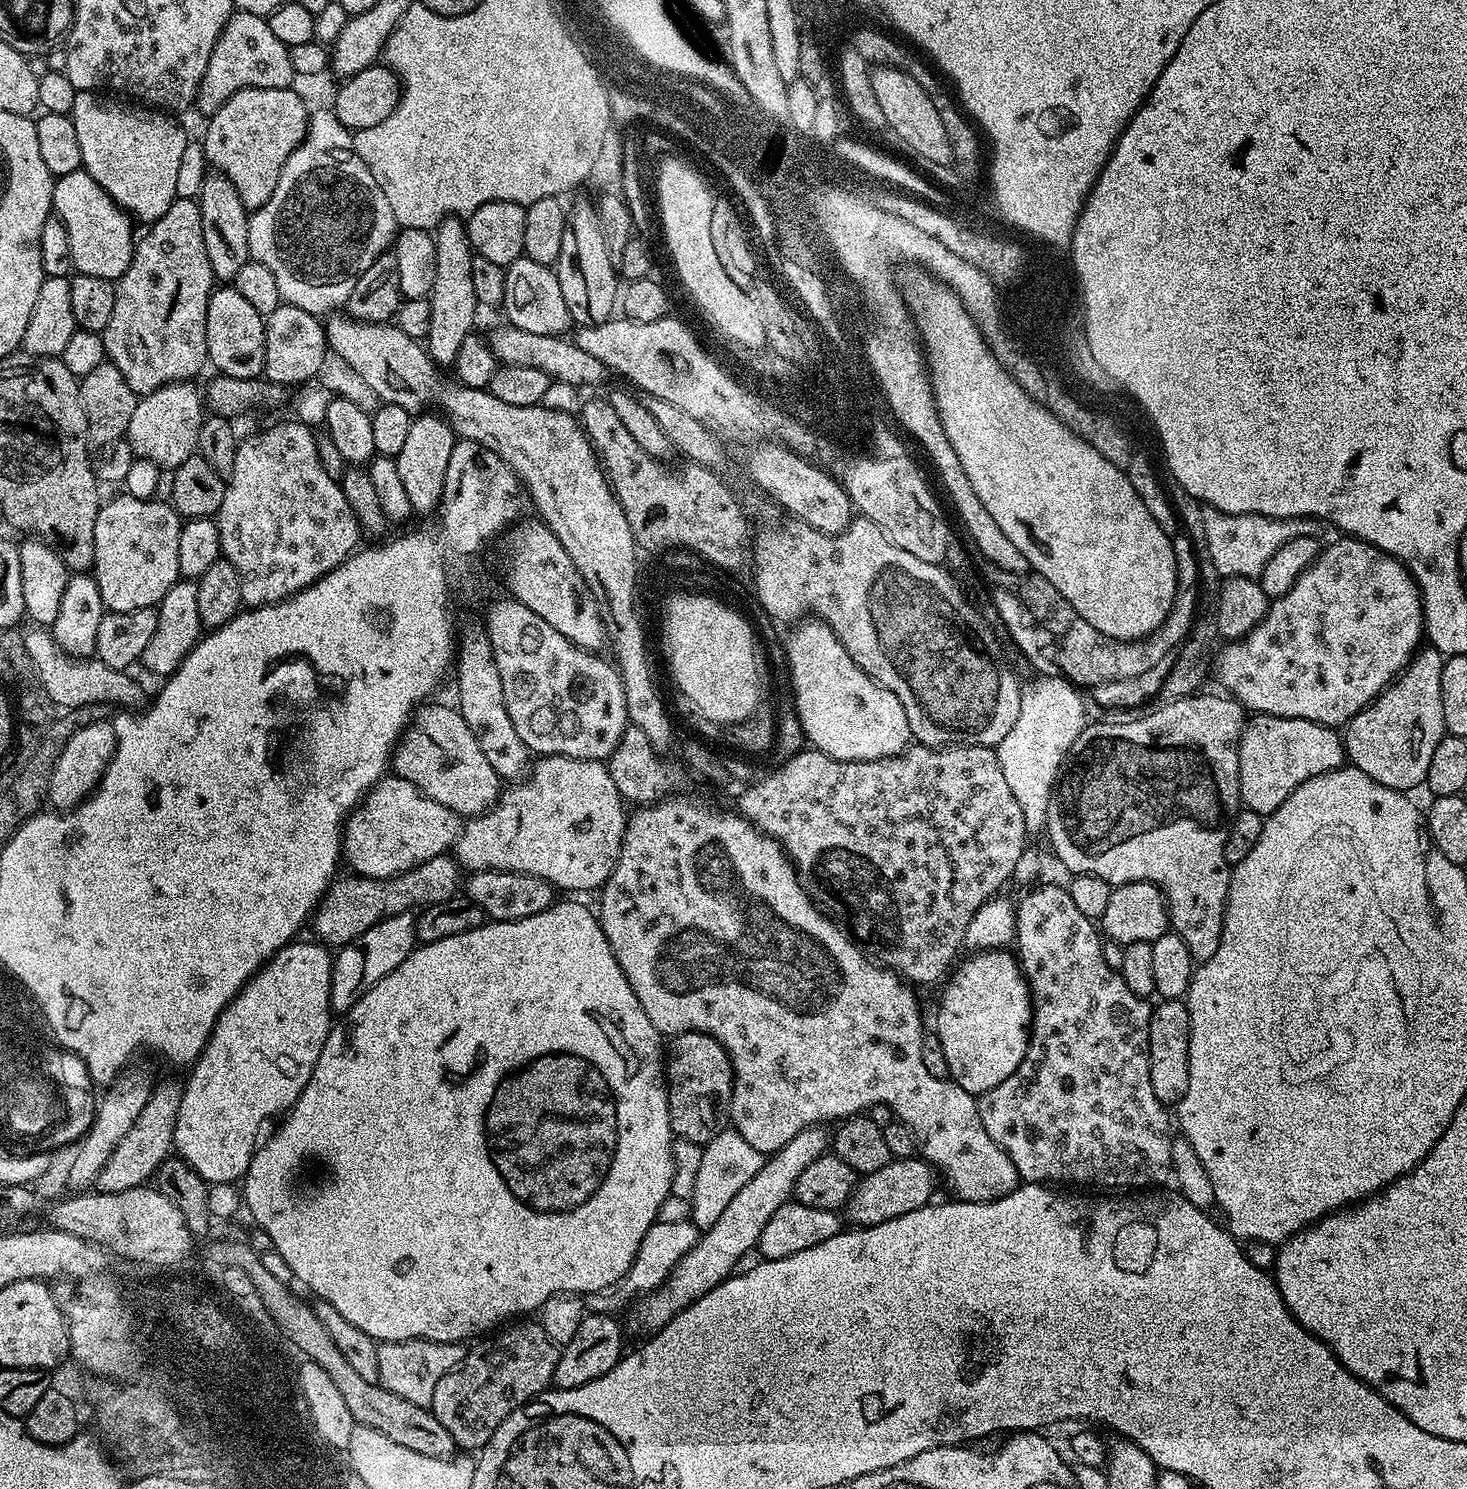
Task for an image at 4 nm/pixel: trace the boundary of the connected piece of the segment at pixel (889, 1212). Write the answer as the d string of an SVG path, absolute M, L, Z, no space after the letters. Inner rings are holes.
M909 1158L906 1160L897 1160L897 1159L892 1159L889 1164L886 1166L882 1166L882 1170L874 1170L873 1172L867 1173L857 1183L856 1188L852 1192L852 1197L848 1199L847 1205L846 1205L846 1216L848 1212L848 1216L850 1219L852 1219L851 1223L853 1225L859 1226L861 1228L869 1228L870 1226L874 1226L875 1224L881 1224L882 1222L890 1222L890 1218L902 1218L902 1214L910 1214L910 1210L918 1210L920 1207L922 1207L924 1204L929 1203L933 1199L932 1196L932 1191L935 1190L937 1184L938 1188L938 1176L937 1173L934 1171L933 1167L931 1164L928 1163L927 1160L923 1158Z

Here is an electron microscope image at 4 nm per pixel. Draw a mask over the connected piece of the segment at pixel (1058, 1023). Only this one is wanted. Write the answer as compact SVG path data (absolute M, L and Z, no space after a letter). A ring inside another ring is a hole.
M1041 883L1039 886L1025 891L1023 893L1025 896L1021 898L1020 904L1018 900L1018 903L1015 905L1016 939L1014 941L1014 952L1018 957L1018 963L1023 971L1024 977L1028 979L1028 989L1032 991L1032 1026L1028 1038L1028 1049L1022 1058L1022 1062L1018 1066L1018 1070L1014 1074L1010 1074L1010 1078L1006 1078L1006 1082L1002 1082L998 1086L994 1086L989 1090L989 1092L985 1092L979 1097L978 1103L980 1105L982 1126L986 1126L986 1134L990 1134L990 1138L994 1138L994 1142L998 1142L998 1146L1002 1150L1006 1150L1006 1154L1010 1158L1010 1162L1014 1162L1014 1166L1018 1170L1021 1181L1029 1184L1044 1184L1045 1182L1051 1182L1056 1186L1064 1186L1060 1184L1097 1184L1097 1186L1100 1187L1097 1189L1100 1190L1144 1190L1149 1186L1167 1185L1164 1183L1167 1182L1168 1178L1170 1180L1170 1177L1173 1175L1171 1148L1174 1141L1174 1124L1170 1119L1169 1109L1162 1102L1158 1102L1158 1097L1154 1094L1154 1086L1150 1086L1150 1050L1148 1049L1148 1039L1150 1038L1150 1018L1152 1017L1153 1005L1149 1003L1145 997L1134 994L1134 990L1130 990L1130 986L1126 986L1126 982L1120 976L1119 971L1107 964L1105 958L1103 957L1103 943L1101 937L1098 935L1097 925L1090 918L1086 918L1086 914L1081 914L1078 911L1078 906L1071 900L1067 887L1060 885L1059 888L1056 884L1043 884L1044 883Z

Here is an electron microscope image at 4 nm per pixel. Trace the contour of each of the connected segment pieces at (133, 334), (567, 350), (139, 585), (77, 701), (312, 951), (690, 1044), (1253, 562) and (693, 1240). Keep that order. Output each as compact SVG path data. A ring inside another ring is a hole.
M176 199L162 218L147 225L146 231L141 240L139 237L135 241L126 274L115 281L114 314L110 326L102 333L105 357L122 370L122 378L137 390L188 382L206 368L206 306L214 291L210 258L206 256L206 242L202 238L202 214L195 199Z
M509 323L501 325L496 327L490 334L487 333L486 336L492 353L499 363L533 367L536 370L542 370L542 374L546 374L553 381L575 386L603 382L607 366L598 361L598 358L591 357L586 350L582 350L580 346L575 344L575 341L555 333L550 335L533 334Z
M119 494L112 501L101 503L98 510L98 522L94 522L94 562L92 563L91 571L96 577L96 585L102 594L102 602L105 609L109 612L129 612L130 610L142 610L143 608L156 608L159 605L160 599L166 594L166 590L170 590L170 586L174 586L176 581L181 579L180 571L178 570L178 534L182 517L171 503L160 501L160 498L151 500L143 500L142 498L134 498L127 494Z
M32 626L29 629L29 632L23 633L23 638L26 652L32 662L35 679L40 687L46 690L46 694L57 709L67 710L94 702L110 702L124 710L136 710L145 703L144 688L134 677L128 676L132 674L106 666L95 658L68 656L57 648L51 631L40 626Z
M319 942L300 943L279 948L228 1004L214 1026L208 1045L191 1065L188 1081L183 1081L172 1147L175 1155L209 1185L236 1184L244 1177L261 1139L260 1127L271 1116L287 1113L302 1094L333 1026L334 1013L328 1003L333 953Z
M683 1032L671 1037L666 1048L668 1109L673 1137L705 1145L721 1132L732 1107L732 1063L713 1036Z
M1208 510L1204 516L1204 544L1212 564L1221 572L1221 577L1247 576L1258 578L1266 562L1274 556L1278 546L1286 546L1294 538L1303 536L1319 537L1321 521L1316 518L1293 518L1275 520L1269 516L1238 514L1231 516L1225 512Z
M691 1219L663 1220L652 1224L650 1230L646 1230L646 1238L642 1238L630 1270L616 1289L587 1293L586 1308L589 1313L618 1312L618 1309L624 1307L634 1296L639 1297L657 1289L675 1268L680 1258L684 1257L700 1239L701 1229L697 1228Z

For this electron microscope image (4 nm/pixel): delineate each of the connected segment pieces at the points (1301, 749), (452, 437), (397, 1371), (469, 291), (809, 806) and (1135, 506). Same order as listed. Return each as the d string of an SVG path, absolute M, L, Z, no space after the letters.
M1253 715L1244 725L1236 749L1241 805L1265 818L1278 810L1302 782L1341 767L1346 760L1344 741L1337 729L1302 718Z
M420 414L413 419L410 434L406 434L406 443L394 458L413 513L435 513L439 509L444 493L446 466L450 466L450 454L457 448L458 437L443 415Z
M403 1340L402 1342L377 1343L379 1383L388 1391L401 1395L402 1398L428 1408L434 1398L434 1386L438 1378L455 1368L464 1357L464 1344L443 1344L429 1340Z
M448 216L434 229L438 267L434 269L434 286L430 293L430 322L426 347L428 355L437 366L455 365L458 350L467 336L473 335L472 323L476 320L478 301L474 294L472 273L472 243L468 237L465 221L459 216Z
M916 742L900 755L887 756L881 760L839 760L827 756L825 752L805 750L794 754L794 758L783 761L779 765L780 772L766 777L761 784L753 783L753 788L740 800L739 811L744 819L755 824L761 832L780 842L784 851L788 853L788 858L792 861L805 892L827 915L843 921L850 929L851 935L861 945L867 946L870 952L872 947L871 955L883 967L891 968L897 974L903 974L903 977L913 985L932 984L935 980L945 979L946 973L957 959L956 951L965 947L964 932L970 926L974 914L978 914L981 906L999 893L996 891L1004 883L1007 885L1011 881L1014 866L1025 852L1027 840L1030 840L1022 807L1014 798L1009 783L1002 774L1002 766L999 765L996 751L995 747L987 748L981 744L953 744L939 749Z
M928 280L922 281L912 292L910 308L913 313L916 311L914 321L922 337L922 352L926 357L927 371L930 373L930 395L934 401L935 411L940 411L939 431L943 432L945 438L950 442L970 486L974 486L974 494L978 494L982 506L986 506L994 522L998 522L998 530L1002 530L1002 534L1006 534L1006 538L1018 550L1022 550L1022 558L1026 558L1029 569L1035 575L1050 582L1062 594L1062 597L1066 598L1066 602L1073 608L1075 615L1090 626L1094 626L1094 630L1098 630L1103 636L1109 636L1112 640L1143 640L1151 632L1158 630L1158 626L1166 622L1174 606L1174 594L1176 593L1174 546L1172 537L1163 532L1161 526L1155 522L1154 514L1138 498L1138 493L1131 486L1125 469L1114 466L1114 462L1107 460L1096 448L1091 448L1079 434L1071 432L1055 414L1048 411L1039 399L1029 396L1026 390L1022 390L1019 382L1000 364L1000 359L992 354L992 349L989 348L988 343L984 341L983 334L980 333L980 327L951 287L940 282L931 284Z

